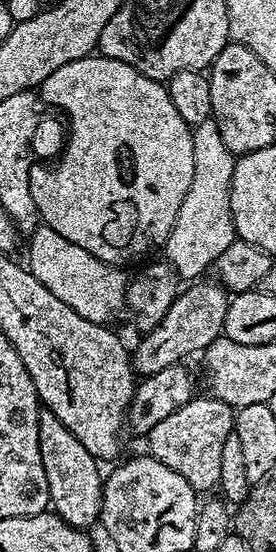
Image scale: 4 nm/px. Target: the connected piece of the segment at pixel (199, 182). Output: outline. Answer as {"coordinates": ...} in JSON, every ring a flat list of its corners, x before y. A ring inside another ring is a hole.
{"coordinates":[[210,120,199,124,198,126,192,127,193,131,193,151,195,152,195,172,191,176,191,188,187,188,187,196,183,196,183,205,179,207,179,216,175,216,175,224,173,225,173,230,169,234,169,238,166,240,163,247,164,257,168,261,172,262,174,270,177,271,178,275,185,276,185,274,197,274,193,276,201,276,204,270,210,271,214,264,221,256,221,253,226,251,228,247,231,246,235,239,233,233,233,217,231,216,231,176,233,175,233,164,235,161,235,155,227,148,227,144,223,144,223,136,219,136,219,128,217,123]]}

